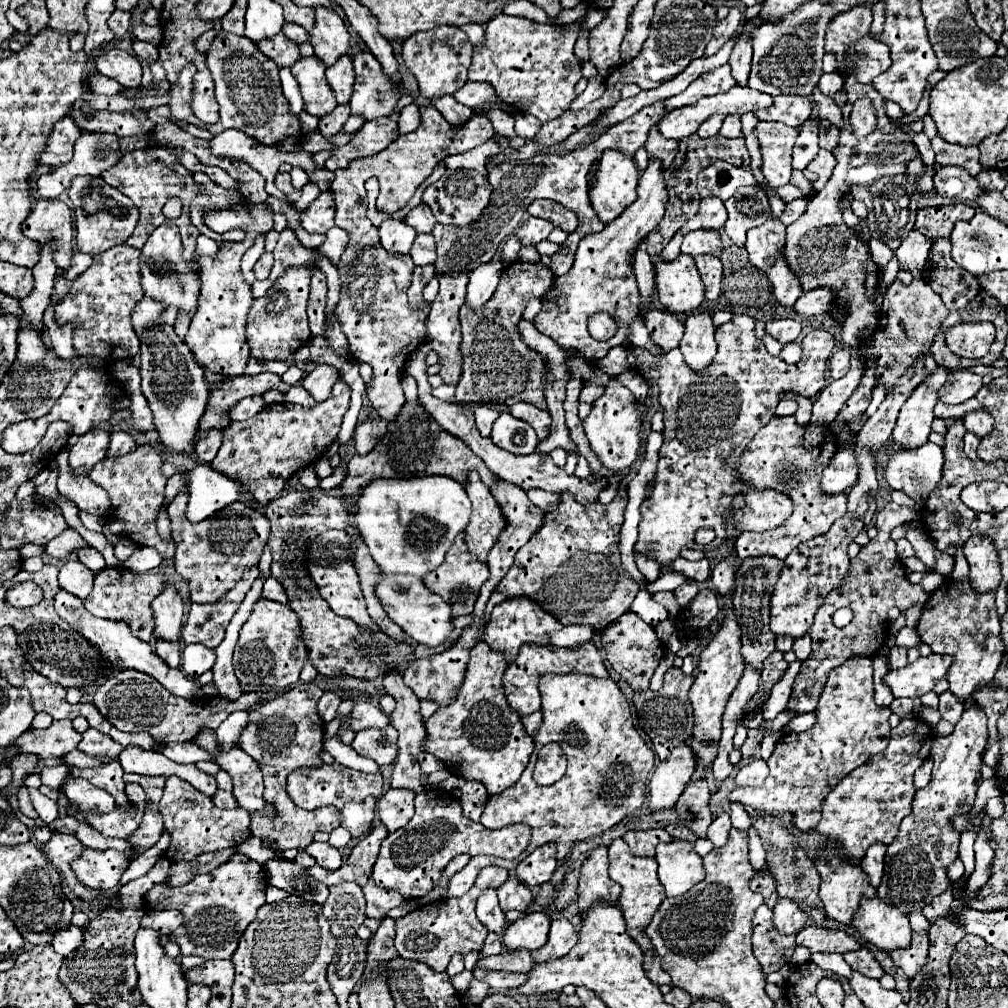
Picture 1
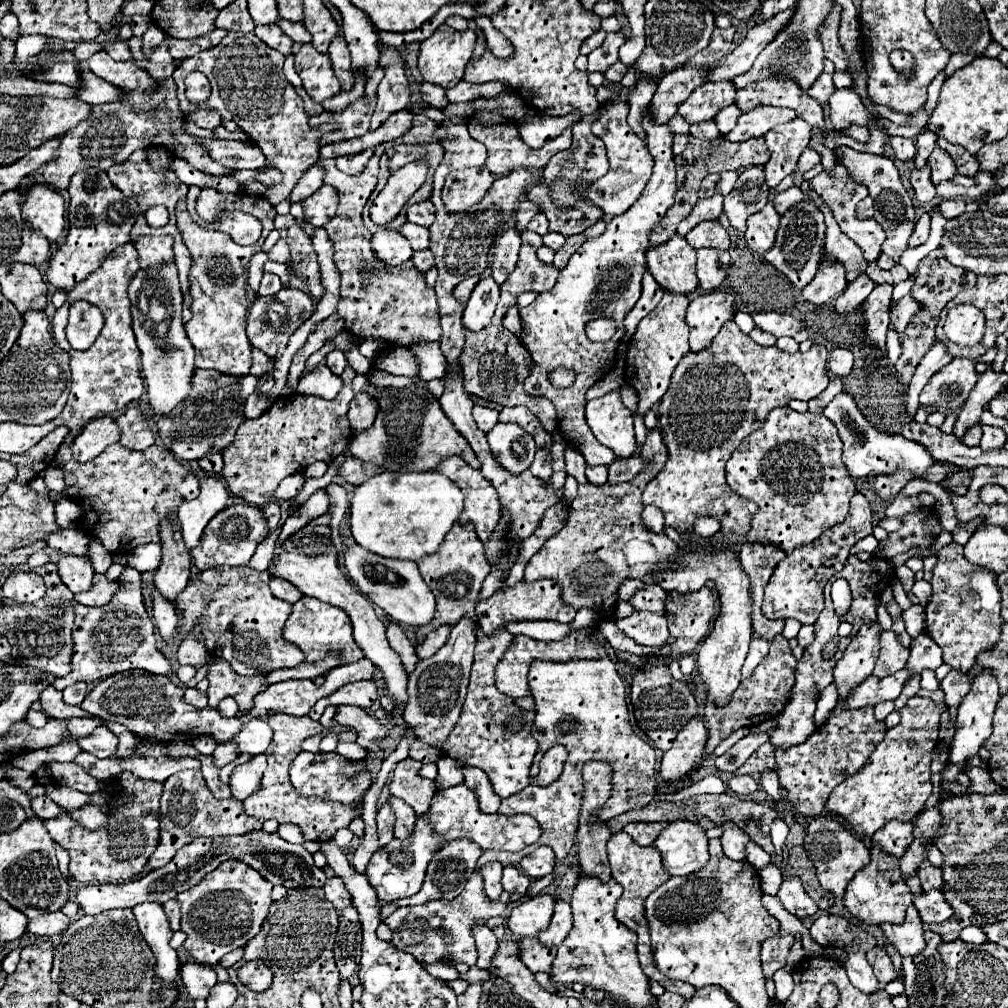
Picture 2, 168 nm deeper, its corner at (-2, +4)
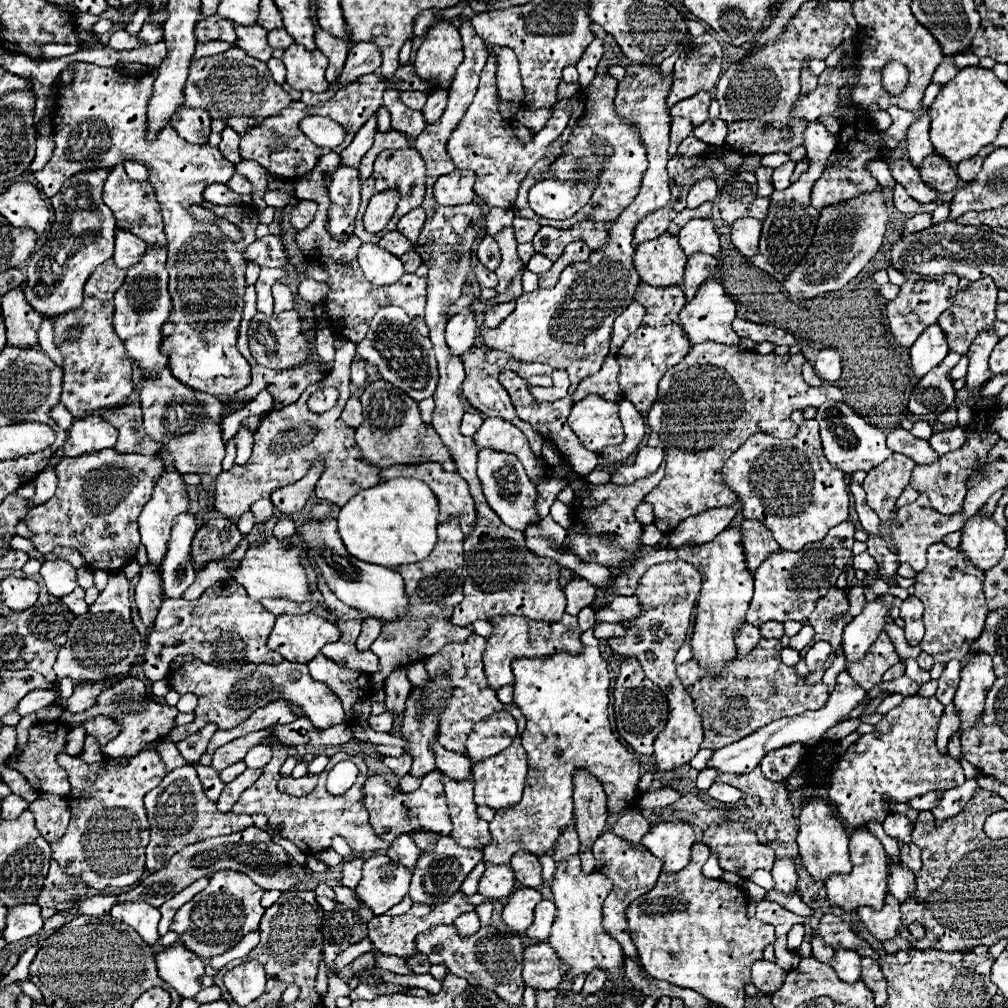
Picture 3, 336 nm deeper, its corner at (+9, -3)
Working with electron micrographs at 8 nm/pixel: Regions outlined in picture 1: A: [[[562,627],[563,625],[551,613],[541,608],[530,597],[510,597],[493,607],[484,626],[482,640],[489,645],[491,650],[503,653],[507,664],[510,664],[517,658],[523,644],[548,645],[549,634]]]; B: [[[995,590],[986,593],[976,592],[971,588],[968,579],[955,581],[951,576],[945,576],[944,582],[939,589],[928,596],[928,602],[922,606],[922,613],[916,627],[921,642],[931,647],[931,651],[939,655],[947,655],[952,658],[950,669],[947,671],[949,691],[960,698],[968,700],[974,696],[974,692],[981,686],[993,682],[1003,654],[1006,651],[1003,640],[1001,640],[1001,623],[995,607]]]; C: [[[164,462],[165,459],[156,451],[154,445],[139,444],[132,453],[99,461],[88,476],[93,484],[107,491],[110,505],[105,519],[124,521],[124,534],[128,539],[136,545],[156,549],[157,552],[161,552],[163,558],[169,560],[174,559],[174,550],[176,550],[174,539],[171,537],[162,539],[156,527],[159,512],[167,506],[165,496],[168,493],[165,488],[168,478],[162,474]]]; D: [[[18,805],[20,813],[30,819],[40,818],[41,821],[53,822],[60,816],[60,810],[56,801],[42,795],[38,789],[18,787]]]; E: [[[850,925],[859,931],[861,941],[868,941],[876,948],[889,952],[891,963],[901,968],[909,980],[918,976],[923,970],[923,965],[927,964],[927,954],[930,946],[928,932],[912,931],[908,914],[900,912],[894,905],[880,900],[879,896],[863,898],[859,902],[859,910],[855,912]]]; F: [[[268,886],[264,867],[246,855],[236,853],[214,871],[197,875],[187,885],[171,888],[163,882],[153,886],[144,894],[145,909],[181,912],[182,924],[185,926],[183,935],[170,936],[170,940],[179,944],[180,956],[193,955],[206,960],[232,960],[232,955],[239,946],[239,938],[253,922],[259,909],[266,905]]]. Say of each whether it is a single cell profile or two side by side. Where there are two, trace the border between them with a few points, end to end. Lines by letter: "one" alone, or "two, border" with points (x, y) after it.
A: one
B: one
C: one
D: two, border (30, 788), (29, 797), (39, 817)
E: two, border (912, 931), (910, 942), (906, 947), (895, 948), (889, 952)
F: one

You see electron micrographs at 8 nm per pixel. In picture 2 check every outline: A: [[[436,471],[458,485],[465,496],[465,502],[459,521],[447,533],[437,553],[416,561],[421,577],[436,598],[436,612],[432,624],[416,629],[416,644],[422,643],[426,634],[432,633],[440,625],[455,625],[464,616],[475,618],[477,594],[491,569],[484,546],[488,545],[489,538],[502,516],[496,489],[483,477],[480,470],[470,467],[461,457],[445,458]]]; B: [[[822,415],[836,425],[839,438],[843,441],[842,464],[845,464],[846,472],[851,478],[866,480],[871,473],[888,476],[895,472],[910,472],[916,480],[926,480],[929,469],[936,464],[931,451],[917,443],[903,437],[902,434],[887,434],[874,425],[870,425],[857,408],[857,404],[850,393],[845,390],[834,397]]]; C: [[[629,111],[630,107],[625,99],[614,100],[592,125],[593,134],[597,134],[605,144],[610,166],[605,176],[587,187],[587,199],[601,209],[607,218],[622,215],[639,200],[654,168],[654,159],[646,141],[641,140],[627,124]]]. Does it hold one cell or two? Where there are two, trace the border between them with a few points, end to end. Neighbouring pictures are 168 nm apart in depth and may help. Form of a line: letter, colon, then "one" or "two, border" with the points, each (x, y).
A: two, border (457, 522), (462, 525), (470, 523), (473, 526), (477, 539), (483, 546)
B: one
C: one

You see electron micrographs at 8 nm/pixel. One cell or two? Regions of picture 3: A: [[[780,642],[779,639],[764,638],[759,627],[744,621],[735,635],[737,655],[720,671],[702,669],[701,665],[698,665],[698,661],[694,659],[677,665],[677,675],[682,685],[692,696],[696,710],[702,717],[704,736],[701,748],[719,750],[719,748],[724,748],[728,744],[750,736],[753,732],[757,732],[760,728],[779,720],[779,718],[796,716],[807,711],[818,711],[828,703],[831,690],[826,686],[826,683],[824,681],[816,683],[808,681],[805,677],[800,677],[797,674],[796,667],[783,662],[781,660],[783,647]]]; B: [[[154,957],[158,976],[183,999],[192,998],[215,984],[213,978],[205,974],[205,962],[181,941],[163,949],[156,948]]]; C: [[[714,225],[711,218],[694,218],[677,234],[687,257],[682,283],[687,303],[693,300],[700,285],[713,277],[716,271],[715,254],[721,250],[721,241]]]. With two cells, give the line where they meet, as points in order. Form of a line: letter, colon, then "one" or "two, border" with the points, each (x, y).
A: two, border (763, 637), (749, 652), (737, 653)
B: one
C: two, border (714, 255), (696, 252), (687, 257)

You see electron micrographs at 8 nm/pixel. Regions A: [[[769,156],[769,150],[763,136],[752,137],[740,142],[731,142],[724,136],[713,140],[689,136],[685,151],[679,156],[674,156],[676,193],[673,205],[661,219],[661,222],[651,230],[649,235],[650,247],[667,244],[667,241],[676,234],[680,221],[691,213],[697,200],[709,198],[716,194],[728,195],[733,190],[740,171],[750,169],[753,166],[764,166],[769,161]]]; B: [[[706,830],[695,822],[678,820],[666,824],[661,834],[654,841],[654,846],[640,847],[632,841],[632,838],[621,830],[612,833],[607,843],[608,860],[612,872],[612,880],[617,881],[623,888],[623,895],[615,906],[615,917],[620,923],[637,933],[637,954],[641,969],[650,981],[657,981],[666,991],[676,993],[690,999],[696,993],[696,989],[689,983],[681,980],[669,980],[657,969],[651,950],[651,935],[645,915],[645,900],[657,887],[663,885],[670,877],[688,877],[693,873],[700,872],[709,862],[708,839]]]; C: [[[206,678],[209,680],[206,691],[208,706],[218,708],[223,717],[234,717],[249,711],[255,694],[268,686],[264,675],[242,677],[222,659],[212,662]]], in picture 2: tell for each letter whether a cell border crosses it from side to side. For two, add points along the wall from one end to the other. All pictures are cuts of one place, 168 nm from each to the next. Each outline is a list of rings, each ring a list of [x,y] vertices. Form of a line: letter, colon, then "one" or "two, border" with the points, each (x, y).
A: two, border (739, 172), (729, 169), (708, 173), (700, 182), (697, 191), (699, 198)
B: two, border (654, 845), (660, 855), (662, 868), (670, 876)
C: two, border (218, 707), (217, 705), (229, 695), (236, 703), (238, 713)

